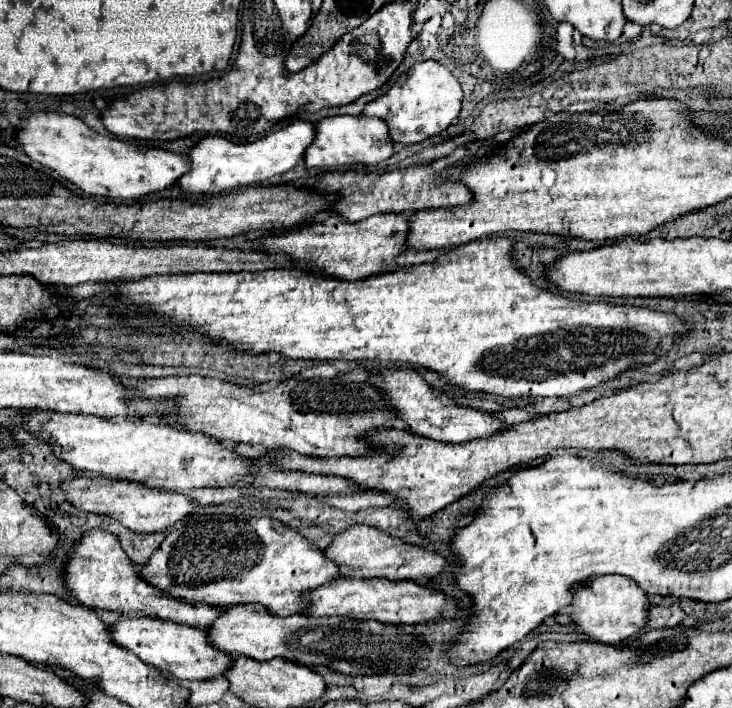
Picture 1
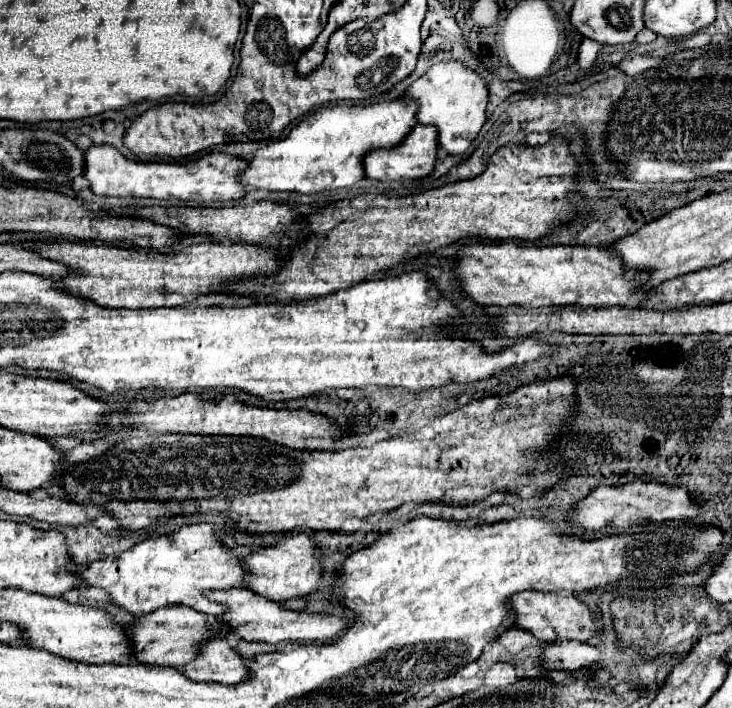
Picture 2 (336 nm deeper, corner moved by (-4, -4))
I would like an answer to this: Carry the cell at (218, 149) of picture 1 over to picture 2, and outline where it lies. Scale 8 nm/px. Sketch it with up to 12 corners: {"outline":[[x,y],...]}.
{"outline":[[416,103],[332,105],[248,161],[252,189],[320,193],[418,125]]}

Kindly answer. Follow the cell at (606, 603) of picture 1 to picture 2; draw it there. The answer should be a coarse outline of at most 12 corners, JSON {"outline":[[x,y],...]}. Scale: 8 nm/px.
{"outline":[[572,593],[510,597],[516,627],[544,643],[588,641],[590,609]]}

